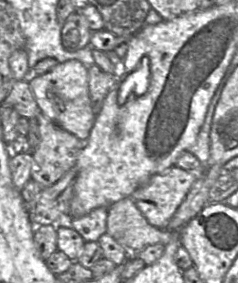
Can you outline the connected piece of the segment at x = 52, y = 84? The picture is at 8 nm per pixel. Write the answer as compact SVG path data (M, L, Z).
M68 60L59 63L49 72L34 77L28 84L46 118L81 141L87 140L96 118L89 95L88 67L78 60Z

